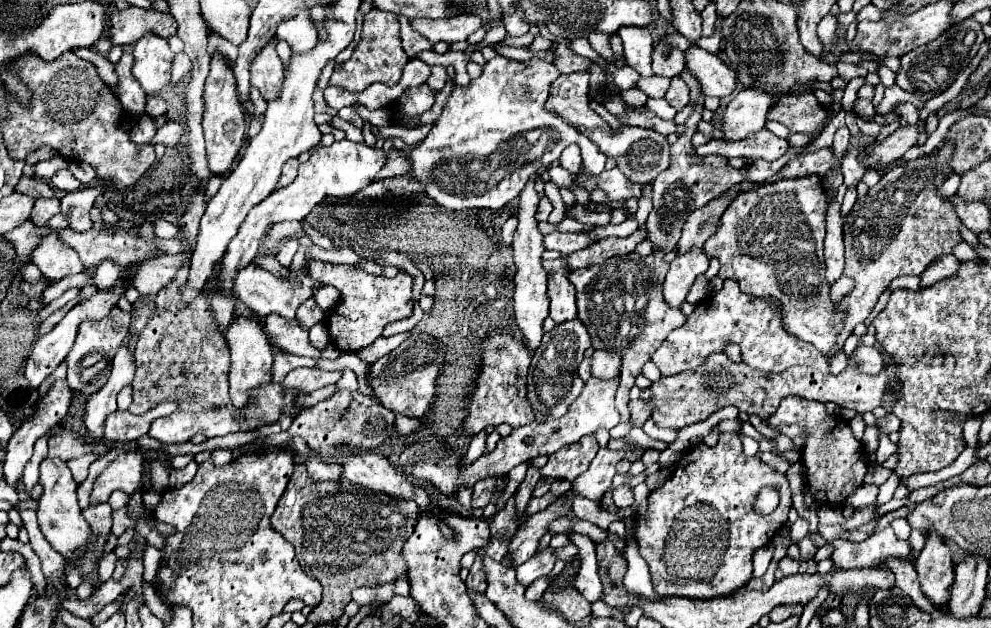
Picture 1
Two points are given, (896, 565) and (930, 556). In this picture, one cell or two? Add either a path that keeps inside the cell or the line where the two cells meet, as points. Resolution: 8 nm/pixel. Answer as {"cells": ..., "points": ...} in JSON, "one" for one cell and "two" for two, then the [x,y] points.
{"cells":"two","points":[[914,563],[924,596],[937,609]]}

